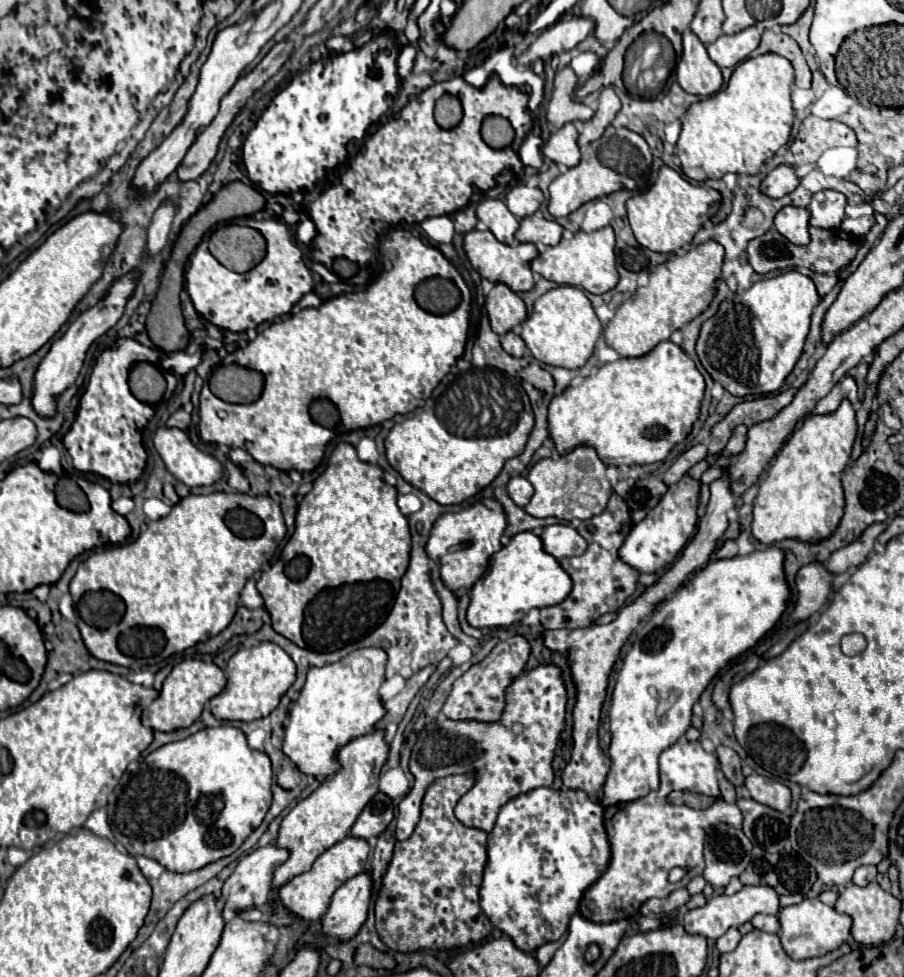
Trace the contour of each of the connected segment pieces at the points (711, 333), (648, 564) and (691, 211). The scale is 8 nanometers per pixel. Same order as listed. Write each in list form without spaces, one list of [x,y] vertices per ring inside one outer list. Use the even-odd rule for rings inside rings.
[[[796,270],[778,274],[768,280],[760,280],[742,294],[730,296],[720,304],[718,312],[700,328],[700,336],[696,340],[696,354],[704,370],[712,376],[714,382],[722,384],[734,396],[766,394],[768,390],[778,390],[784,382],[784,376],[788,376],[788,372],[796,364],[796,352],[802,352],[810,328],[810,316],[818,302],[820,296],[812,278]]]
[[[684,474],[676,484],[668,488],[664,498],[646,514],[646,518],[634,524],[634,528],[630,530],[628,538],[620,548],[620,558],[640,572],[662,572],[668,564],[674,562],[678,552],[696,534],[698,496],[700,496],[700,482]]]
[[[662,166],[654,186],[648,192],[638,194],[626,202],[628,222],[640,246],[668,254],[692,242],[704,222],[716,214],[720,200],[722,196],[714,188],[692,186],[676,170],[672,170],[670,166]]]

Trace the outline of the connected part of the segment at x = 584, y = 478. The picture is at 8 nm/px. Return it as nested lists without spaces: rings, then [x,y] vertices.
[[[578,446],[562,456],[562,460],[540,460],[528,472],[528,480],[534,486],[534,496],[524,510],[534,518],[554,516],[568,522],[574,518],[590,520],[604,510],[610,494],[614,492],[604,472],[606,466],[600,462],[600,458],[596,458],[596,452],[590,446]]]

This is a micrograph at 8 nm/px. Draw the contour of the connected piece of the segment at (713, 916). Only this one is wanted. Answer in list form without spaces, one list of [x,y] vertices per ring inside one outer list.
[[[744,886],[740,892],[726,896],[714,896],[710,898],[702,908],[694,908],[688,910],[684,916],[684,928],[690,934],[702,934],[706,938],[720,938],[728,928],[738,928],[744,922],[748,922],[754,914],[778,914],[780,910],[780,898],[776,894],[776,890],[772,890],[770,886]]]

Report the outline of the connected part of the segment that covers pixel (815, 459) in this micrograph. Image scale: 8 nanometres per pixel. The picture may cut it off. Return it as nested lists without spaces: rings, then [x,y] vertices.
[[[848,400],[830,414],[810,414],[782,446],[766,480],[760,484],[754,500],[752,536],[764,544],[784,538],[804,538],[818,542],[826,538],[840,522],[844,508],[842,472],[848,466],[852,444],[856,440],[856,416]]]

